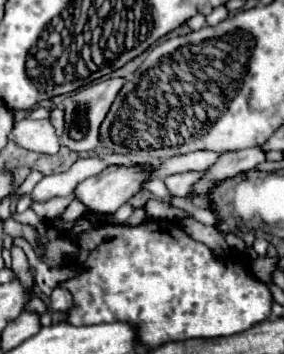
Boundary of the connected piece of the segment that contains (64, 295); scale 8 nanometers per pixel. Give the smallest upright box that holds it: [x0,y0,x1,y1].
[50,285,74,311]

